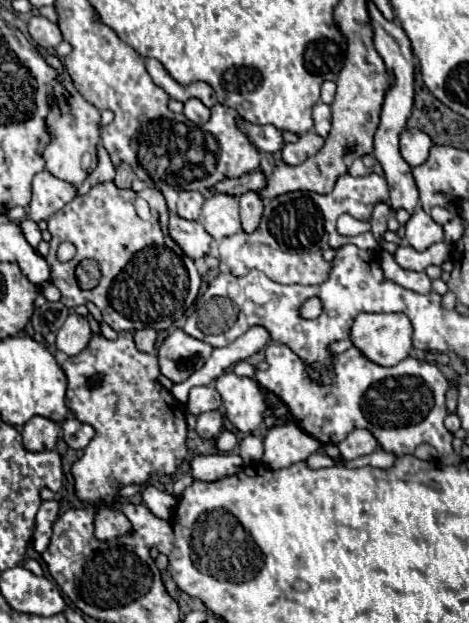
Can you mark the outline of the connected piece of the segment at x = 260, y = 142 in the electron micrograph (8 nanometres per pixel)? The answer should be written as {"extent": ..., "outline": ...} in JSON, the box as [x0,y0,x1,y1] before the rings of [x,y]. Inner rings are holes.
{"extent":[242,121,284,153],"outline":[[[242,121],[242,129],[246,129],[246,135],[262,153],[276,153],[284,147],[284,137],[282,131],[276,129],[274,125],[252,125]]]}

